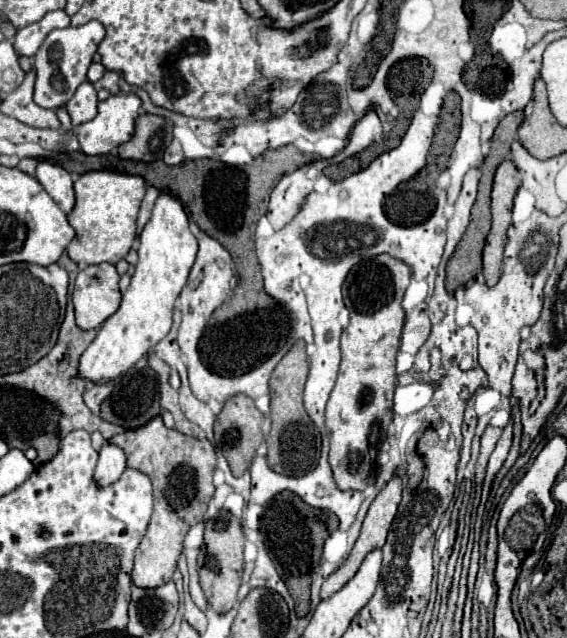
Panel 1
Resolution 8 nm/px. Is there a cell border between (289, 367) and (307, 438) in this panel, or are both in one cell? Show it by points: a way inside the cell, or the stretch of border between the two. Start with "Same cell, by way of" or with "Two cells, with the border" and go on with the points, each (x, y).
Same cell, by way of (289, 403)

